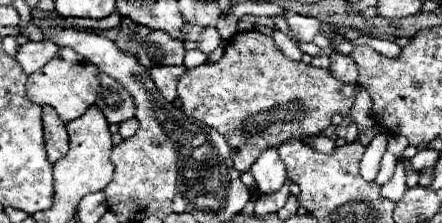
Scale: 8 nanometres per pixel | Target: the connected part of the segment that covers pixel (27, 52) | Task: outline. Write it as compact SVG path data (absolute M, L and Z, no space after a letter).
M27 42L17 52L17 62L25 70L25 74L33 74L43 68L51 58L55 58L59 46L53 42Z

